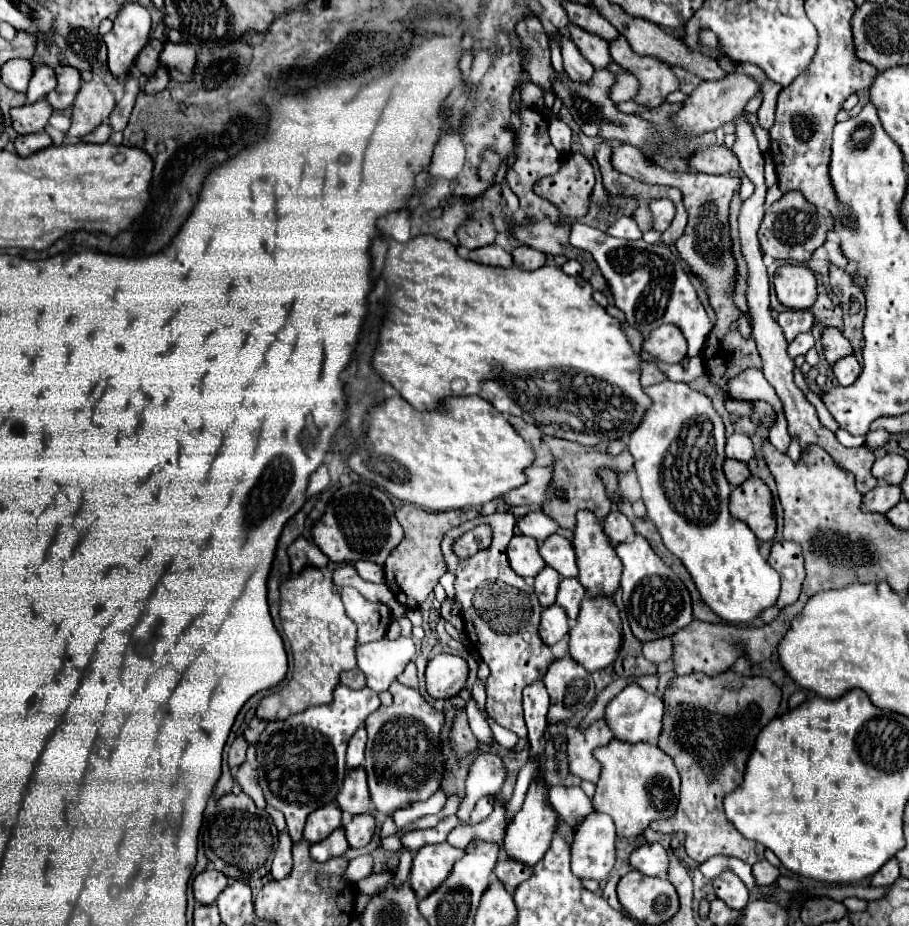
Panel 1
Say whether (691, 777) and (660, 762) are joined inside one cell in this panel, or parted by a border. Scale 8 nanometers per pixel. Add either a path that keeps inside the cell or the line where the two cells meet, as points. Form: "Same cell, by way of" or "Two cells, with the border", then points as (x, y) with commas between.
Two cells, with the border (649, 827), (654, 821), (666, 820), (672, 817), (676, 813), (680, 800), (681, 779), (678, 770), (672, 758), (666, 755), (657, 745)

